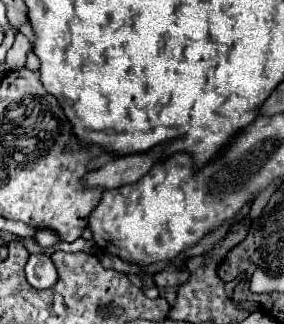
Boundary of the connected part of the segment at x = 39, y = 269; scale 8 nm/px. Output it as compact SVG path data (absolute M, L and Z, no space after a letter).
M30 255L26 263L26 279L34 289L48 289L58 281L58 271L54 267L54 261L44 255Z

